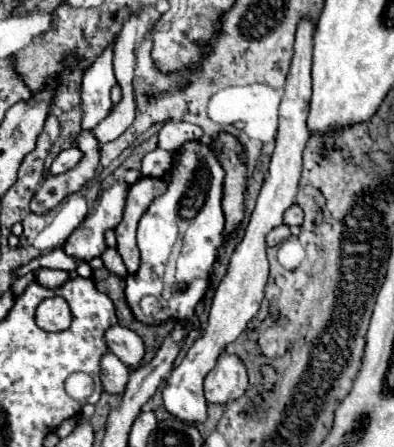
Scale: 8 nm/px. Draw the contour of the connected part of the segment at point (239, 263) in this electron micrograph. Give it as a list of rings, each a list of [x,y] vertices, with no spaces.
[[[301,19],[297,25],[297,35],[295,35],[295,51],[291,59],[291,67],[287,73],[287,83],[285,83],[285,93],[281,97],[281,107],[279,107],[279,135],[277,135],[277,145],[271,155],[269,163],[269,173],[265,177],[265,183],[261,187],[261,193],[257,197],[257,205],[251,213],[249,225],[245,229],[243,241],[237,245],[227,275],[219,283],[213,295],[211,311],[209,311],[209,325],[203,331],[203,335],[191,345],[187,351],[185,359],[181,365],[177,365],[169,379],[165,381],[163,387],[163,405],[165,409],[187,423],[201,423],[207,417],[207,401],[203,397],[203,379],[205,375],[213,369],[217,363],[217,357],[223,353],[225,345],[235,341],[247,327],[247,323],[255,317],[259,311],[259,305],[263,301],[263,291],[267,285],[267,275],[269,275],[269,263],[265,257],[265,237],[267,233],[283,223],[283,213],[295,203],[297,195],[297,185],[299,185],[299,175],[301,175],[301,153],[303,147],[309,139],[309,129],[307,129],[307,113],[309,113],[309,99],[311,99],[311,53],[313,53],[313,21],[311,19]]]

